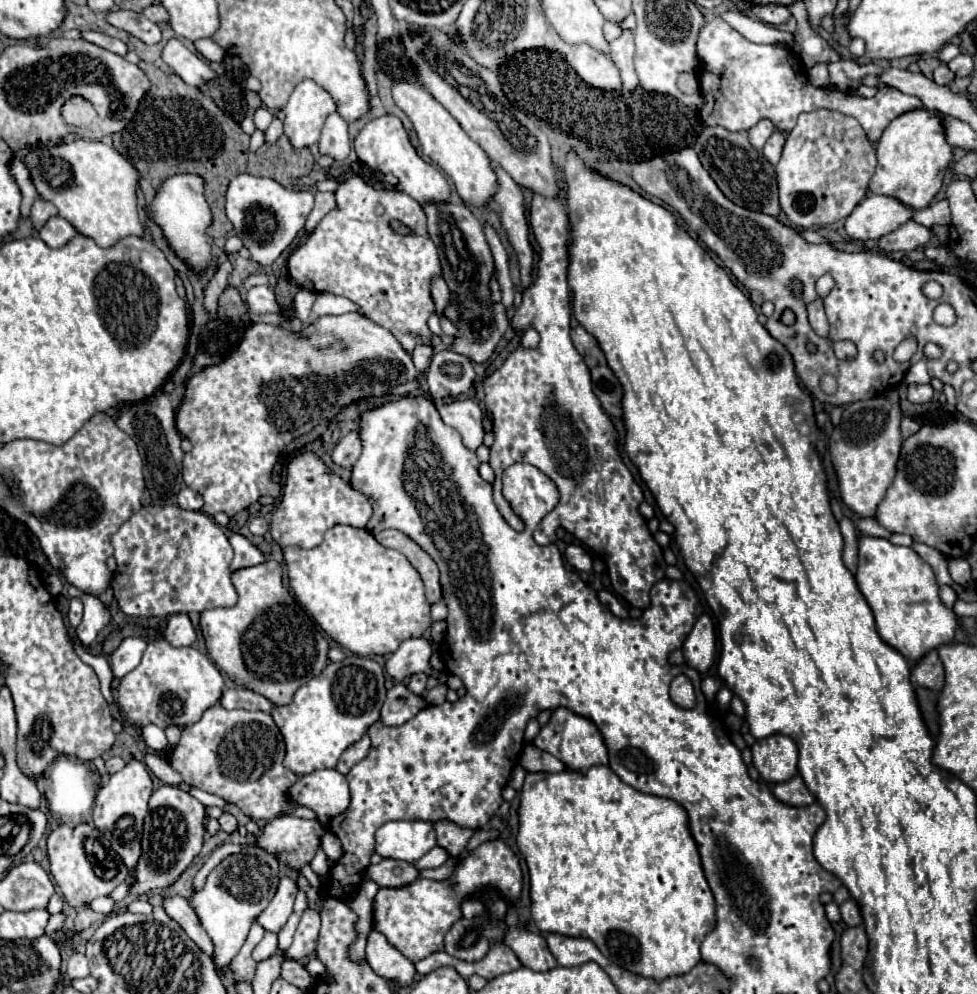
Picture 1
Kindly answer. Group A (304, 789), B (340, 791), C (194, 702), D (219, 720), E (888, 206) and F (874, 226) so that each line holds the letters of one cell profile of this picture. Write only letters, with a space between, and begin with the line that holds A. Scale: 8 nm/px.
A B
C
D
E F

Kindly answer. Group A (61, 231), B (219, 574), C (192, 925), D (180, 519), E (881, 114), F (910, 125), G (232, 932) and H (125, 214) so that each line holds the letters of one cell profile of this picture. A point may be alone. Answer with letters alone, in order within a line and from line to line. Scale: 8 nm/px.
A
B D
C
E
F
G
H

